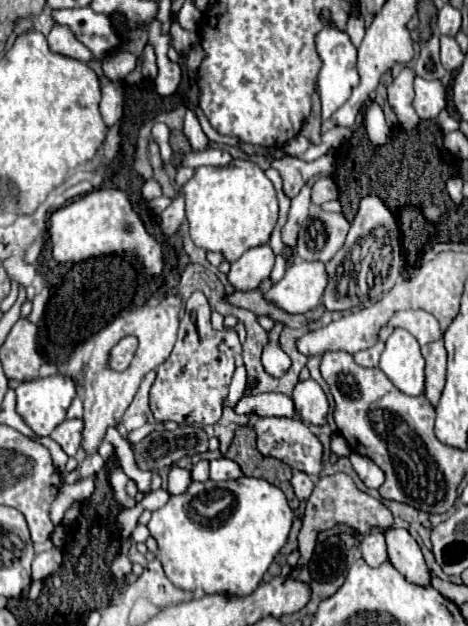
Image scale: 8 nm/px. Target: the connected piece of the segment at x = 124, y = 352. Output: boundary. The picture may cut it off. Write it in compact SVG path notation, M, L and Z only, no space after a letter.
M124 337L110 353L110 367L116 371L122 371L130 365L136 351L136 337Z

